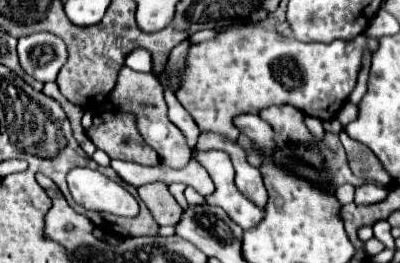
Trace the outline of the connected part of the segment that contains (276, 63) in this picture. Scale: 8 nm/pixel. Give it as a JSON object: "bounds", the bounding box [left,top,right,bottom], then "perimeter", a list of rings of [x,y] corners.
{"bounds":[176,24,378,140],"perimeter":[[[258,24],[230,26],[214,40],[190,48],[186,76],[176,98],[202,132],[222,132],[232,140],[240,134],[234,130],[234,116],[258,114],[270,104],[292,104],[308,116],[330,120],[354,90],[366,44],[370,50],[378,48],[376,38],[362,34],[354,40],[306,44]]]}

